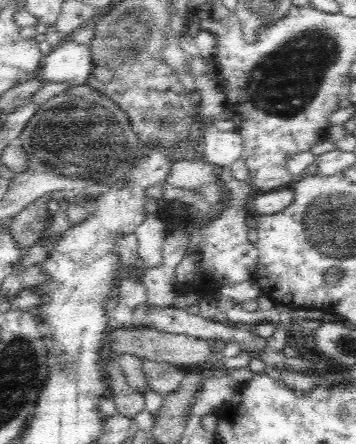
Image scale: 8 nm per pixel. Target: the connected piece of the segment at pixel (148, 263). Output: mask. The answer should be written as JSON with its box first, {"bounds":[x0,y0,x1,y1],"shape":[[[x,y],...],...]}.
{"bounds":[134,213,166,268],"shape":[[[148,213],[134,233],[138,240],[138,259],[148,268],[157,267],[162,262],[161,247],[166,239],[166,224],[157,213]]]}

